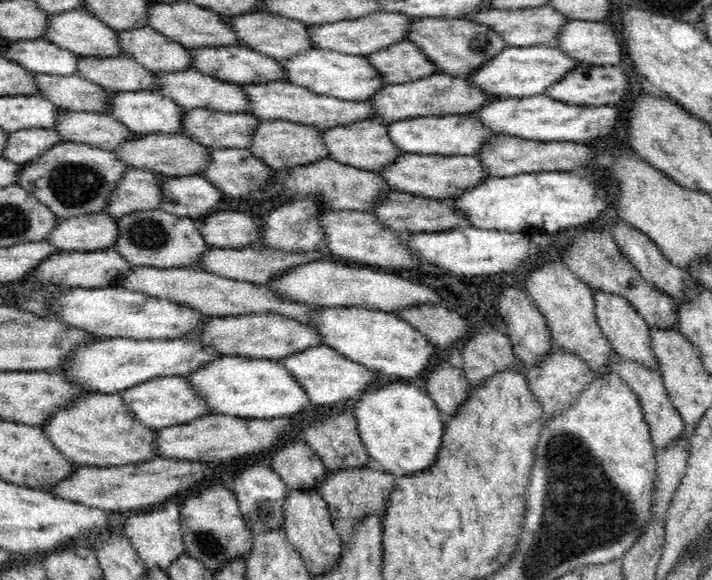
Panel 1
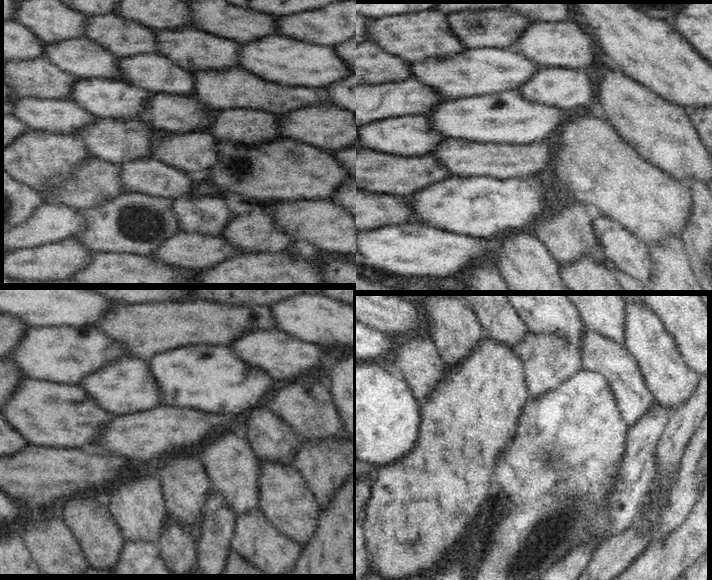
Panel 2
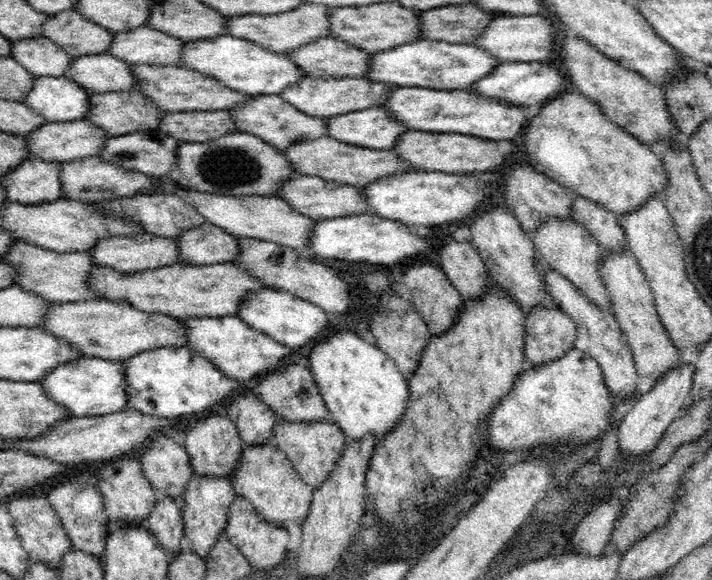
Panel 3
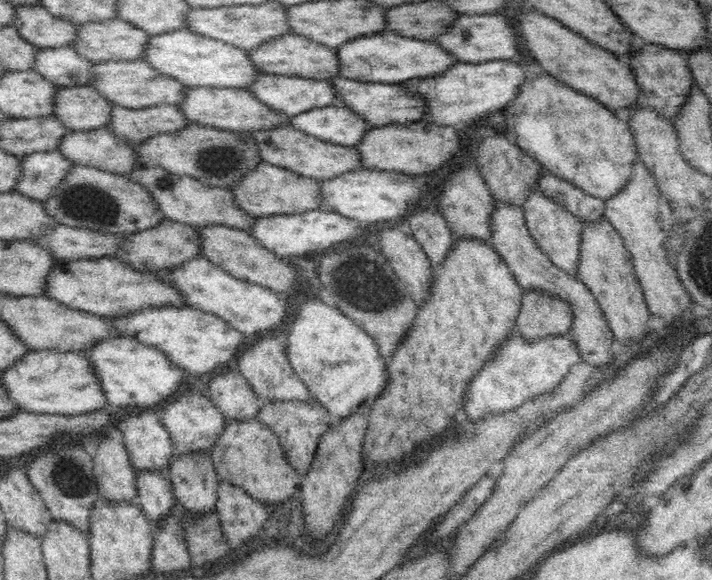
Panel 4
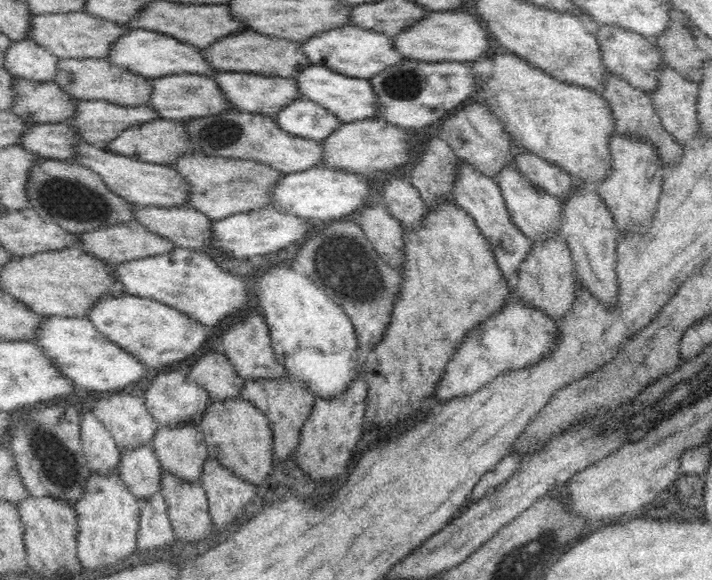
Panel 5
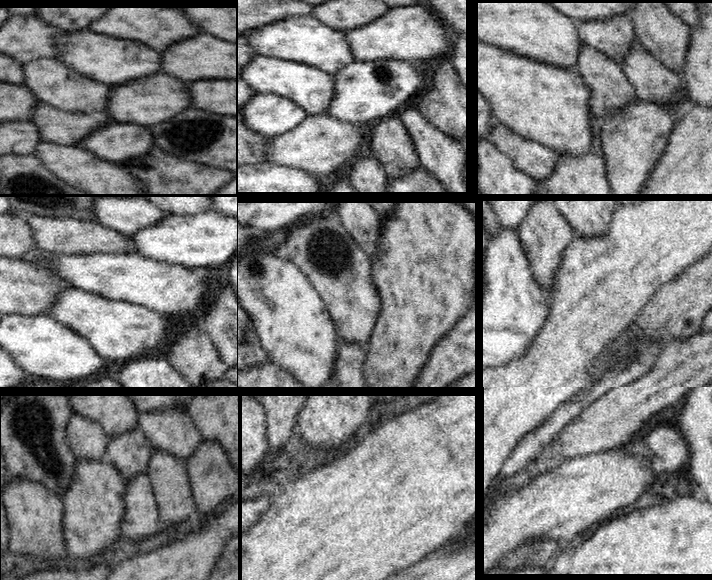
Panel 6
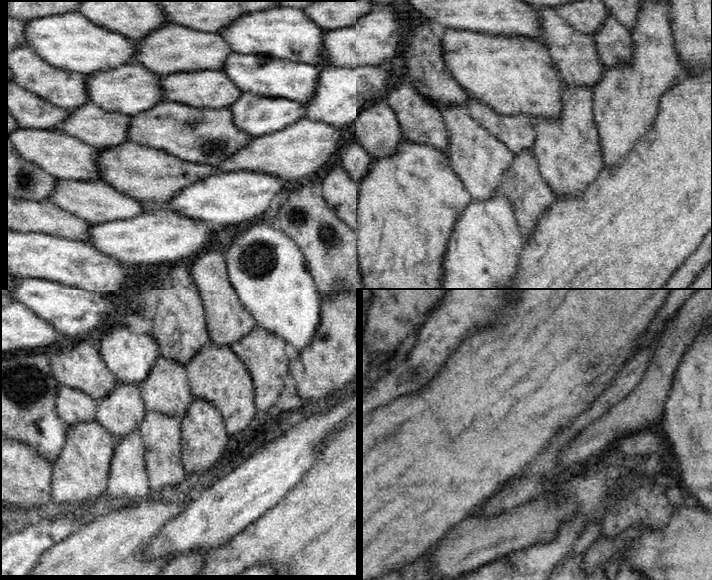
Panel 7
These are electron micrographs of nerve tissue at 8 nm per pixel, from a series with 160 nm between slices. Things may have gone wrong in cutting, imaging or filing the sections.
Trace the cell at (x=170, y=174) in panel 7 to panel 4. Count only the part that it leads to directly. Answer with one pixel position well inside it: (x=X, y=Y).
(x=269, y=190)

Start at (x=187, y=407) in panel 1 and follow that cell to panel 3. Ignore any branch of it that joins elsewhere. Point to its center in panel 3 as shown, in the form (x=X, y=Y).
(x=87, y=386)

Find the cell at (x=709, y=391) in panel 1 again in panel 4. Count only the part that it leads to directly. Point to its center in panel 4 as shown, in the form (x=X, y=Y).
(x=606, y=268)

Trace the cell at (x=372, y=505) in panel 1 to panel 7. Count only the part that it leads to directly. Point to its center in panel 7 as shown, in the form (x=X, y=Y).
(x=264, y=354)

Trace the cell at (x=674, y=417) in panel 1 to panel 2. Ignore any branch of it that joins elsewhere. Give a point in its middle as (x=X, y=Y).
(x=600, y=354)

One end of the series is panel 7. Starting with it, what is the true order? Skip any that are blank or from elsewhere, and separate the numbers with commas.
7, 6, 5, 4, 3, 2, 1

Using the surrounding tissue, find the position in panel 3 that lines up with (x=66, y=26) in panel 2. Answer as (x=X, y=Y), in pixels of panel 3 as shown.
(x=62, y=33)

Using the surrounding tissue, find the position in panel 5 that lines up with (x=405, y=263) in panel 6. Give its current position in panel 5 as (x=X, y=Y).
(x=405, y=254)

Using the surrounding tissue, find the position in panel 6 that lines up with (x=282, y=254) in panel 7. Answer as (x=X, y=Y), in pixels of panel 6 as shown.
(x=274, y=261)

